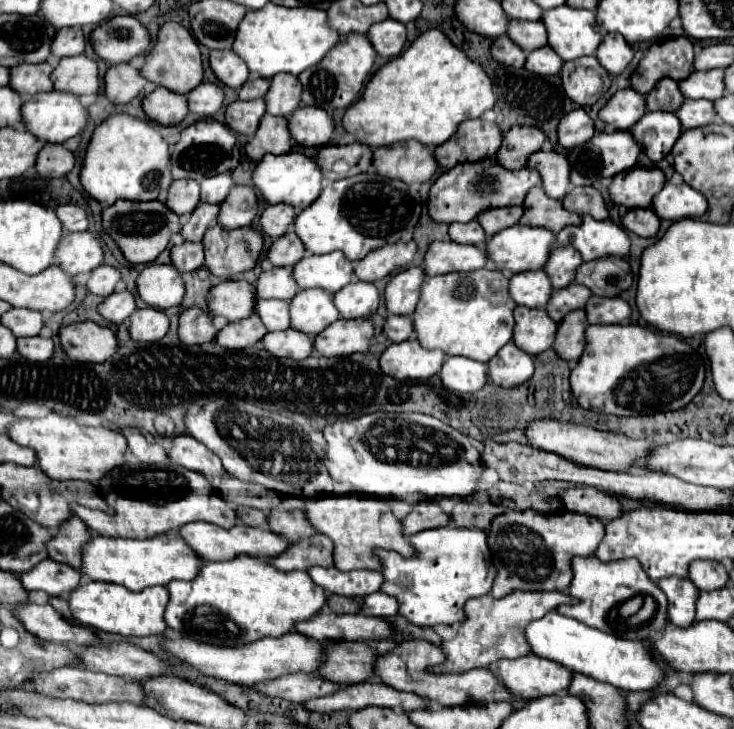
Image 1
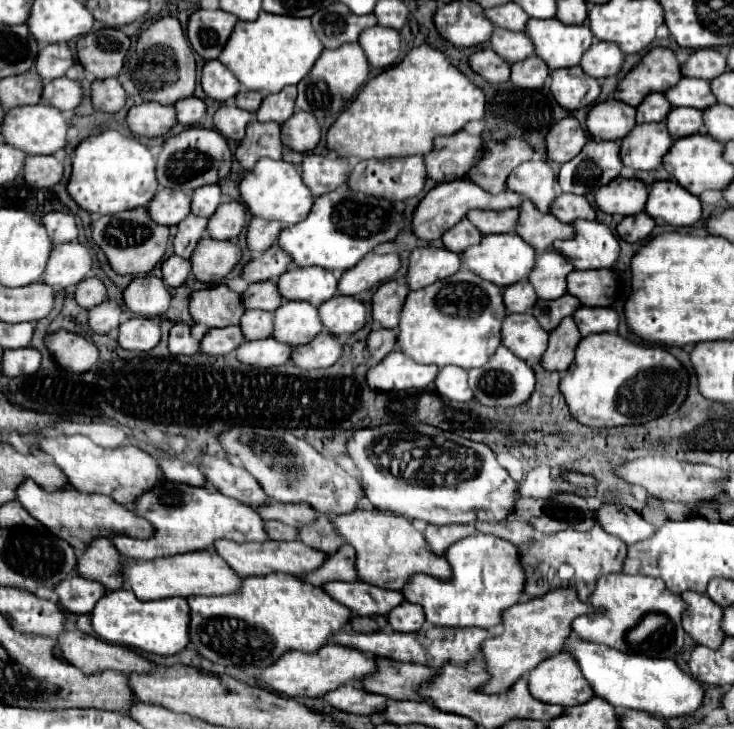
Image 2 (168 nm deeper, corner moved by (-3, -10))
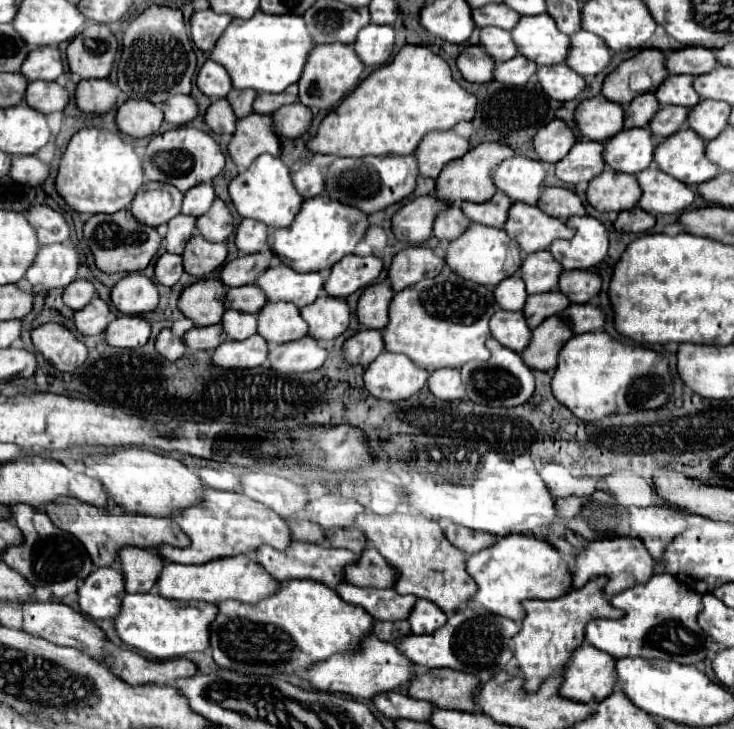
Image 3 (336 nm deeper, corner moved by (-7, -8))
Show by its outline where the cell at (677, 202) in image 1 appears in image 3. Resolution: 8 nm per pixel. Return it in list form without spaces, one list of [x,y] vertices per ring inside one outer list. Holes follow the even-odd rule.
[[[647,168],[645,172],[637,174],[637,180],[639,180],[639,186],[643,190],[639,206],[645,212],[681,214],[695,200],[695,192],[687,184],[673,180],[673,176],[661,172],[661,170]]]

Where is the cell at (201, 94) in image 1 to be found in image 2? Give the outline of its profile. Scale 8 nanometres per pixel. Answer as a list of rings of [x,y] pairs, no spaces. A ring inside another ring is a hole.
[[[191,96],[191,98],[183,98],[179,102],[173,104],[175,112],[177,112],[177,122],[183,126],[193,126],[199,122],[199,118],[205,114],[205,102]]]

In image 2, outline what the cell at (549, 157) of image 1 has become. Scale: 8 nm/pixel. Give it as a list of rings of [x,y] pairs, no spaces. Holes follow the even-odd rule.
[[[529,160],[517,166],[509,174],[505,188],[529,198],[537,206],[537,210],[549,212],[549,206],[555,196],[553,184],[555,184],[555,172],[551,170],[551,166],[543,160],[541,162]]]

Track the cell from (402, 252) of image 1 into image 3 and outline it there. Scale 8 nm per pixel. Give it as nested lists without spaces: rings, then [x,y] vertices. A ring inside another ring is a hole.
[[[349,254],[345,256],[345,260],[339,260],[327,282],[325,282],[325,292],[329,296],[337,296],[337,298],[347,298],[353,292],[367,288],[369,284],[373,284],[377,280],[377,276],[383,270],[383,262],[377,256],[355,256]]]

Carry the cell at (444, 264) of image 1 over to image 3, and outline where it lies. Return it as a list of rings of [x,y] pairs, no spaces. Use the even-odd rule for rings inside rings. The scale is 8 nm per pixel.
[[[411,246],[395,254],[389,270],[389,282],[393,290],[399,292],[421,282],[423,278],[437,276],[445,268],[445,258],[439,256],[435,250],[425,246]]]

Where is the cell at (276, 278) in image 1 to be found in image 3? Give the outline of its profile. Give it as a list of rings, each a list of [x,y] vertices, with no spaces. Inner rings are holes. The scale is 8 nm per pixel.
[[[255,284],[229,288],[227,298],[225,298],[227,308],[249,312],[249,314],[257,314],[267,302],[269,298],[265,296],[265,292],[261,292],[261,288],[255,288]]]

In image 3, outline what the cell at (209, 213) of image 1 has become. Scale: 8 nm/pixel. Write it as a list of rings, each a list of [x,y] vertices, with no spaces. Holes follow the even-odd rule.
[[[179,214],[169,222],[169,232],[165,236],[165,248],[171,254],[183,254],[187,240],[195,234],[197,230],[197,218]]]

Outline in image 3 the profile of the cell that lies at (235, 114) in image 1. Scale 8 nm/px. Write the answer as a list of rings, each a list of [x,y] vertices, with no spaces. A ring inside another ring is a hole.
[[[221,98],[207,108],[205,122],[215,134],[233,134],[235,124],[237,124],[237,116],[235,116],[231,104],[225,98]]]

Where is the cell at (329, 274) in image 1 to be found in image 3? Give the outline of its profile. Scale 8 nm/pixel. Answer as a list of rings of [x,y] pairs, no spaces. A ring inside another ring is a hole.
[[[275,264],[273,268],[265,270],[255,282],[271,302],[293,302],[297,306],[307,306],[317,300],[323,292],[325,276],[321,272],[301,274],[295,272],[287,264]]]

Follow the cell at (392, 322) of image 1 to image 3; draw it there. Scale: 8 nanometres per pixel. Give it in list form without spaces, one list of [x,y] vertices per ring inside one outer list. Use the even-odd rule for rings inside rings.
[[[359,330],[343,346],[345,360],[349,364],[361,364],[361,366],[369,366],[383,350],[385,342],[381,330]]]

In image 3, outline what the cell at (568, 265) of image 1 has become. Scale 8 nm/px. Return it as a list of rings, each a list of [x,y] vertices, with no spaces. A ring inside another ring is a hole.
[[[549,250],[533,252],[533,254],[525,256],[523,266],[521,266],[521,276],[525,280],[529,294],[557,290],[561,272],[563,272],[561,264],[557,264],[557,260],[553,260],[553,254]]]

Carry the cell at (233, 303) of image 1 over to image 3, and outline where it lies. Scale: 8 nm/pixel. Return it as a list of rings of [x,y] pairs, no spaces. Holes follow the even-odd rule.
[[[205,278],[187,286],[179,298],[179,310],[195,322],[195,326],[213,326],[225,314],[225,286],[217,278]]]

